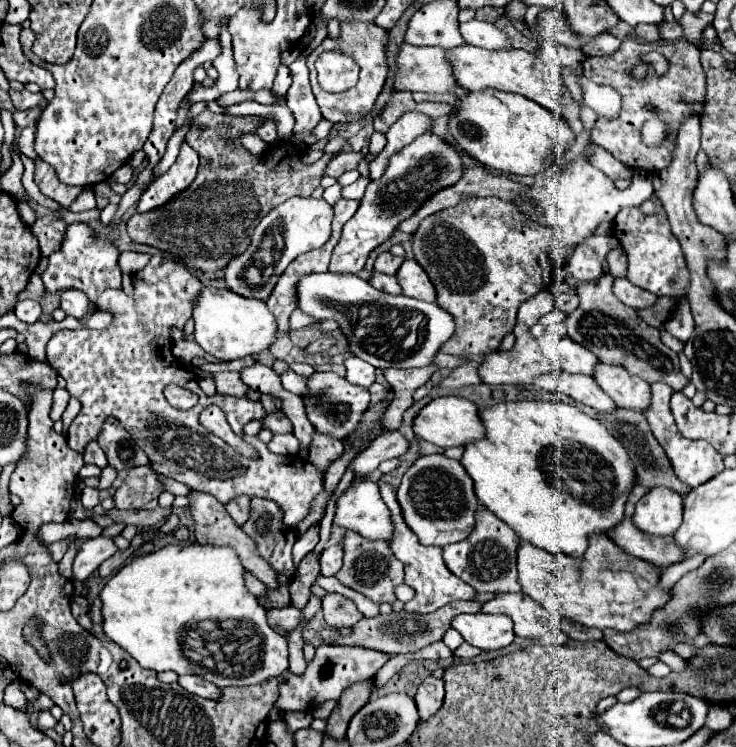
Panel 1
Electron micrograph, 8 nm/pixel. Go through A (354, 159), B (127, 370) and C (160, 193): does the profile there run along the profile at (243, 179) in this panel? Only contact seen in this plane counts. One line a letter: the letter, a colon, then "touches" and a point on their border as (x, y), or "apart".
A: touches (327, 164)
B: touches (179, 261)
C: touches (185, 188)

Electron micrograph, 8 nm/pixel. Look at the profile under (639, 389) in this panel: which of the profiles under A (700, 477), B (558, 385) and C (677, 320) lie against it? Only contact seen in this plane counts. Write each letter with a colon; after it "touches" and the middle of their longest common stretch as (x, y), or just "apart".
A: touches (650, 399)
B: touches (604, 392)
C: apart

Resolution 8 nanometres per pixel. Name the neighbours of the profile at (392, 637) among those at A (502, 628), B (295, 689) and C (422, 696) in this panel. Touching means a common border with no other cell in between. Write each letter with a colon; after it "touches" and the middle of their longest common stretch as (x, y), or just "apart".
A: touches (464, 613)
B: touches (360, 647)
C: apart

